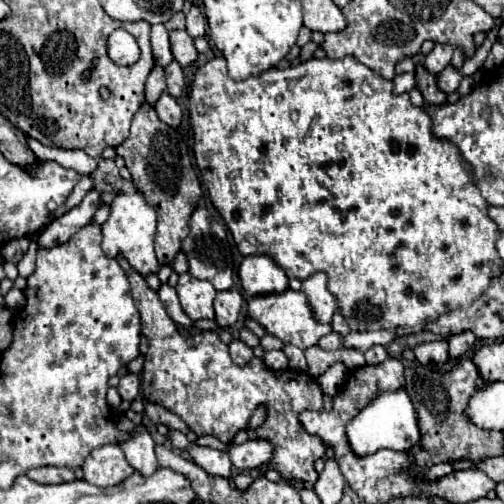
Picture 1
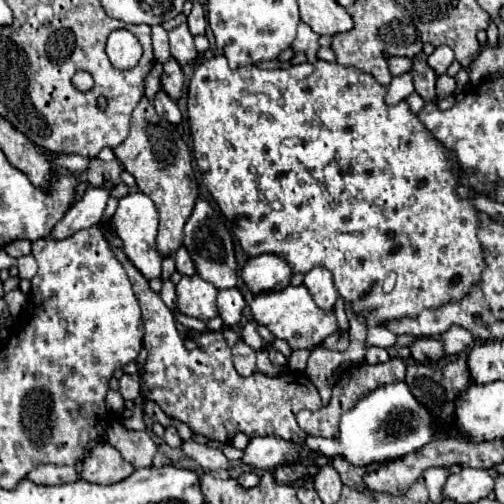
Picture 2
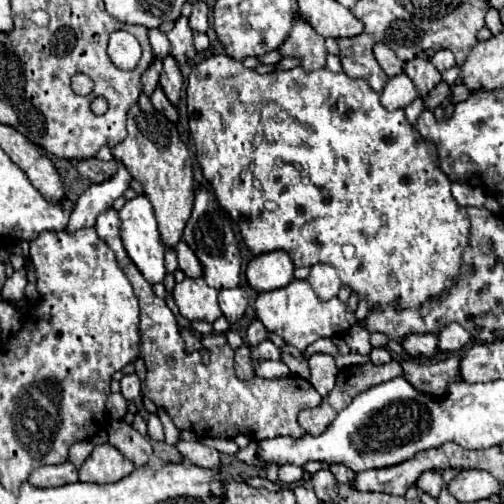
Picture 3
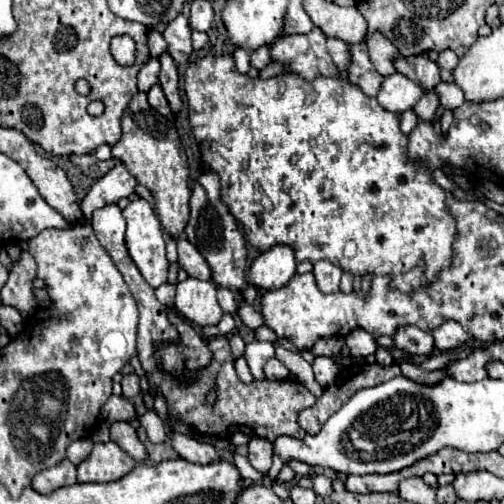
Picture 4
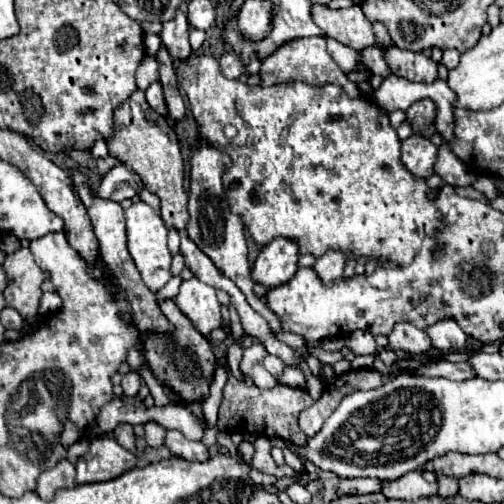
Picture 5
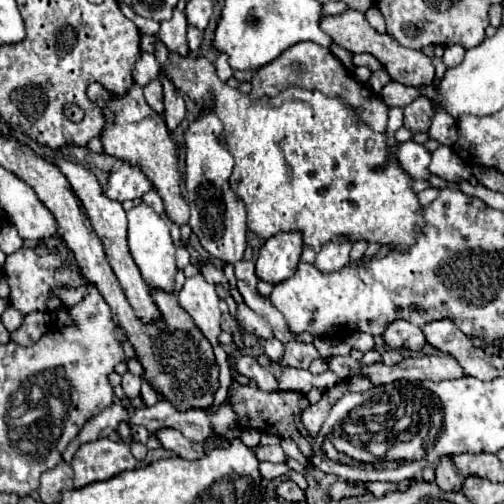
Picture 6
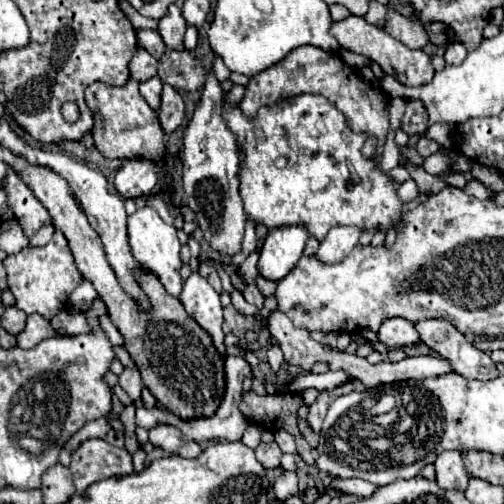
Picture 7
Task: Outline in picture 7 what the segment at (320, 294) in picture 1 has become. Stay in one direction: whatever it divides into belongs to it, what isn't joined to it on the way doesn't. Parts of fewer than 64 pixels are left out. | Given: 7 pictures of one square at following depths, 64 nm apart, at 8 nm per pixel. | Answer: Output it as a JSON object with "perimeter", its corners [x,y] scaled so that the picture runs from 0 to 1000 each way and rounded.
{"perimeter":[[[671,448],[651,460],[651,468],[635,480],[635,492],[627,500],[627,512],[643,524],[671,524],[698,500],[714,472],[718,456],[706,448]]]}

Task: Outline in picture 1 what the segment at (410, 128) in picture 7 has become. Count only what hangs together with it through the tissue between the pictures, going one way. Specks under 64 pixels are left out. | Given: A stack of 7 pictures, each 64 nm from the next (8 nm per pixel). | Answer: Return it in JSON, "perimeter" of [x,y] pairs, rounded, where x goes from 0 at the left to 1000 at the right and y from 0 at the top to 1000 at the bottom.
{"perimeter":[[[889,127],[889,135],[881,135],[881,143],[869,147],[869,175],[877,183],[885,183],[885,187],[905,183],[909,171],[913,171],[913,163],[917,163],[917,147],[897,127]]]}

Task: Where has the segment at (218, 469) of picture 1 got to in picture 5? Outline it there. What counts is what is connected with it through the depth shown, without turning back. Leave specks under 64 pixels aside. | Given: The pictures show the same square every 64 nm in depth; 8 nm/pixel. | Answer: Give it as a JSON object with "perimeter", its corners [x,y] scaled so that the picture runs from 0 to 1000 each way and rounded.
{"perimeter":[[[333,853],[329,857],[329,877],[325,877],[341,901],[365,909],[365,913],[385,913],[385,917],[405,917],[417,909],[417,893],[401,877],[385,877],[365,869],[353,853]]]}

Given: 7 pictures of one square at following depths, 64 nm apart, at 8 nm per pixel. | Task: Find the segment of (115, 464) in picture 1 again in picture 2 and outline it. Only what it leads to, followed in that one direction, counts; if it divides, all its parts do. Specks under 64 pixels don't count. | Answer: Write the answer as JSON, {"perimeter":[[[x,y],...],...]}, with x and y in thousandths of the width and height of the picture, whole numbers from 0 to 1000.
{"perimeter":[[[214,877],[190,881],[179,901],[167,909],[163,948],[187,960],[230,960],[254,948],[266,937],[266,925],[250,917],[238,897]]]}

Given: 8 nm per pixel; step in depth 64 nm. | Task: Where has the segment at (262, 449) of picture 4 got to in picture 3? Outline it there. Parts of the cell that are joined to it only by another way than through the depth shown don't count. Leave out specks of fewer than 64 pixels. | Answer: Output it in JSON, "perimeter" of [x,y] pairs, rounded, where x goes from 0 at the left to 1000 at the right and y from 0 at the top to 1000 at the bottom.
{"perimeter":[[[500,873],[488,889],[472,893],[472,897],[464,901],[464,909],[468,909],[468,913],[480,913],[480,917],[488,917],[488,921],[512,921],[512,925],[520,925],[520,917],[512,913],[512,885],[508,885],[504,873]]]}

